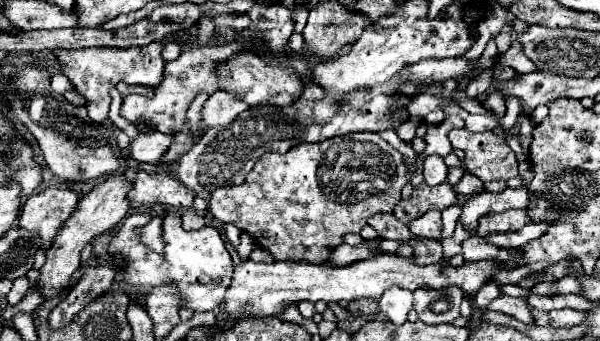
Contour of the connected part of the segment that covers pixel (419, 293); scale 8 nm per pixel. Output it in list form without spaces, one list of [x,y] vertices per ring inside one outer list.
[[[457,286],[441,290],[419,288],[413,292],[413,308],[419,314],[421,322],[427,324],[453,322],[459,316],[459,304],[463,296],[465,296],[463,290]]]

